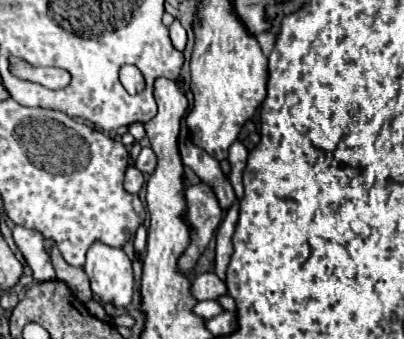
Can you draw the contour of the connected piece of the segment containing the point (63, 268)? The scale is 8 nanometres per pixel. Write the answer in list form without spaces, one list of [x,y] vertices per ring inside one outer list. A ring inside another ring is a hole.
[[[46,239],[46,249],[48,249],[48,255],[50,255],[52,265],[54,265],[54,269],[56,269],[56,279],[64,281],[64,283],[72,289],[72,293],[74,293],[82,303],[90,301],[90,299],[92,299],[92,291],[90,291],[86,273],[84,273],[80,267],[68,265],[52,239]]]

